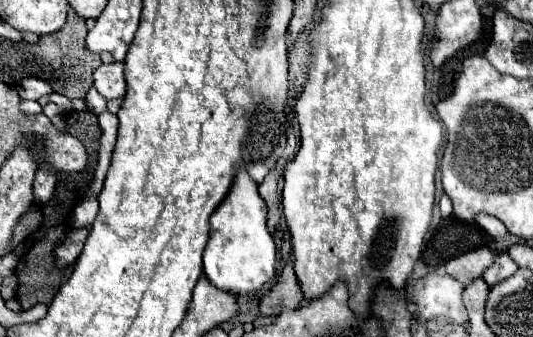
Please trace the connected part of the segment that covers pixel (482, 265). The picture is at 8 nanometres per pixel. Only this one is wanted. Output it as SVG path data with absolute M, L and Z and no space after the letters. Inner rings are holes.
M479 247L473 251L467 251L459 257L453 257L445 263L445 271L455 277L457 281L461 281L463 285L473 283L475 279L479 279L495 261L495 251L489 247Z

